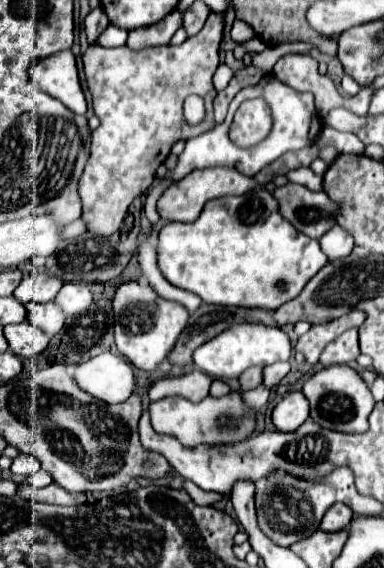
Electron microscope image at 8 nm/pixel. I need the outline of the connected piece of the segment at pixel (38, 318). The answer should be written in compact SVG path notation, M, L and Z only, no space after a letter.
M26 303L28 321L42 329L48 337L56 335L64 325L64 313L56 303Z

